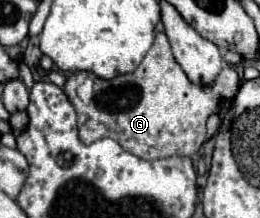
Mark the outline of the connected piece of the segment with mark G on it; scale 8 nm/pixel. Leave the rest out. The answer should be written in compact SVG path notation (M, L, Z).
M162 32L156 34L150 52L144 56L142 64L132 74L122 74L122 76L116 76L112 80L100 78L98 96L92 100L92 104L84 104L76 96L76 88L82 84L84 78L86 78L86 72L74 72L66 80L66 86L64 86L64 92L70 98L70 102L74 104L76 114L78 114L80 140L84 144L92 144L100 138L112 138L126 152L130 152L134 156L140 156L140 158L146 158L146 160L156 160L156 158L166 158L166 156L194 156L206 140L206 120L208 120L208 116L212 112L218 112L218 98L220 96L234 98L234 94L238 92L238 74L232 66L222 68L222 72L218 74L218 80L212 88L192 84L188 80L188 76L184 74L184 70L180 68L180 64L174 60L172 50L170 50L170 42Z

